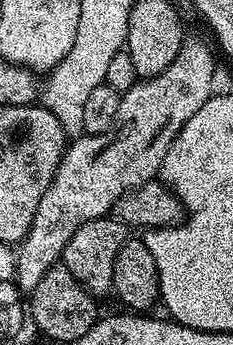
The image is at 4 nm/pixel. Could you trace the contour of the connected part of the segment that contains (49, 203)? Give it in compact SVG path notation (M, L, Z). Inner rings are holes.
M187 37L176 60L172 60L164 72L155 78L141 79L132 88L121 91L119 111L110 129L102 134L83 133L67 145L52 184L44 196L40 196L40 208L36 208L32 228L17 247L19 290L29 292L40 284L44 272L61 259L64 244L72 240L80 224L107 217L121 197L159 177L164 156L180 128L184 128L215 93L216 50L207 42Z

